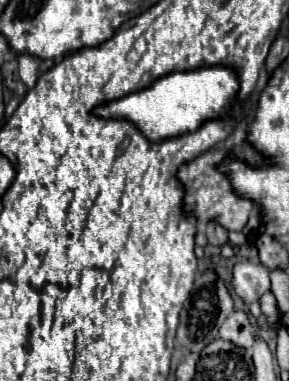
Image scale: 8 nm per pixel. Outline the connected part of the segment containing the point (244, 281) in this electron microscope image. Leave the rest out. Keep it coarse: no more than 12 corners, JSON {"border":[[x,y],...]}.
{"border":[[261,261],[233,267],[233,287],[247,305],[271,287]]}

